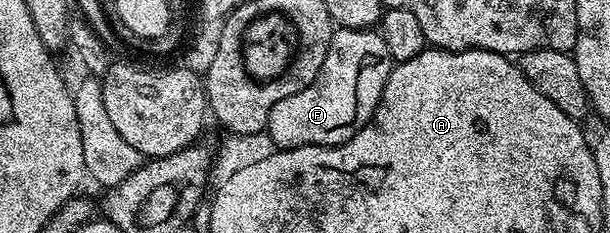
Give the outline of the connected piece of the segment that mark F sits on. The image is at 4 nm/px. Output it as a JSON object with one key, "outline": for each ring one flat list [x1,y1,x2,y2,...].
{"outline":[[334,29,323,68,310,86,279,100,271,108,267,133,277,150,294,150,300,146,338,146,349,142,369,118,381,99,387,76,394,68,387,44,376,29]]}

